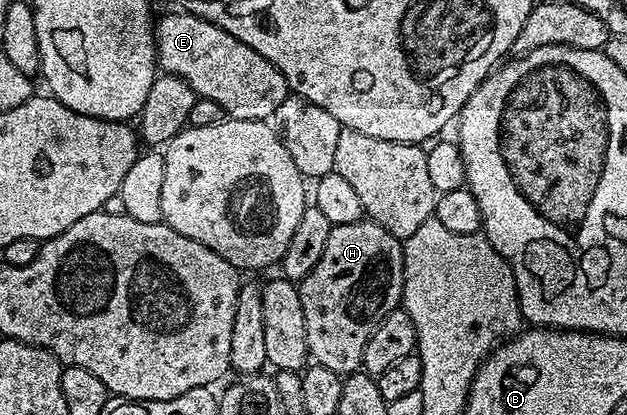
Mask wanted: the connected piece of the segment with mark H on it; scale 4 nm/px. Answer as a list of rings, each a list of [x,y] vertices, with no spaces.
[[[371,220],[333,226],[330,240],[326,240],[326,252],[322,252],[322,260],[318,260],[304,281],[299,283],[311,361],[341,376],[357,373],[364,364],[362,352],[366,352],[366,340],[370,340],[376,325],[401,305],[403,287],[404,247],[401,239],[395,238],[386,232],[386,228]]]

